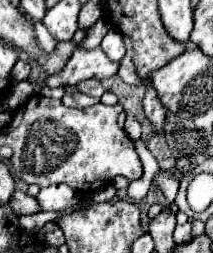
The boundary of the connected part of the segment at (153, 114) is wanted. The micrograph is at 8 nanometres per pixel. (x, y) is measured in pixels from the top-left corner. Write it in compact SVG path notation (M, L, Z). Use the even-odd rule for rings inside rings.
M147 82L147 94L143 98L143 112L147 114L151 126L157 130L157 132L163 132L165 128L165 108L163 104L157 100L157 94L151 86L151 82Z

